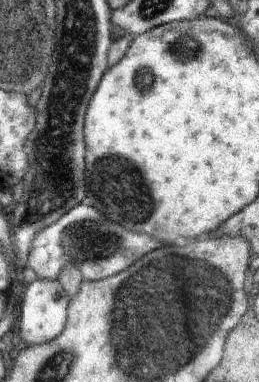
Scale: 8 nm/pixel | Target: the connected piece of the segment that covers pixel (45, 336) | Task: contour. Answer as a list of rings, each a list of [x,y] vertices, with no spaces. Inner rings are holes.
[[[36,278],[35,281],[29,283],[22,299],[22,307],[20,307],[20,316],[18,317],[21,338],[27,344],[43,344],[58,337],[65,328],[69,301],[67,291],[57,279]]]

